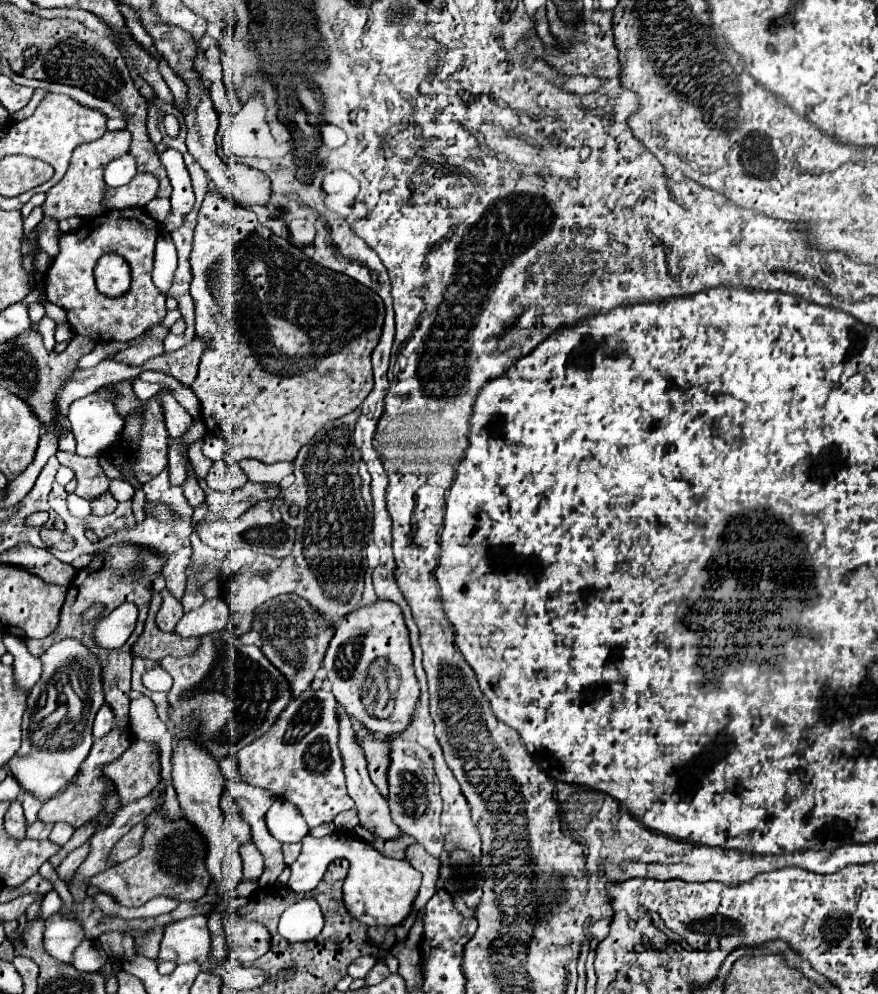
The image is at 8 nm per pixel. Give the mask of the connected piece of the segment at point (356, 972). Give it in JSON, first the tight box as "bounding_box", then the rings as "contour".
{"bounding_box":[349,954,375,978],"contour":[[[369,954],[359,956],[349,964],[349,976],[351,978],[365,978],[367,972],[373,968],[373,964],[375,964],[373,956],[369,956]]]}

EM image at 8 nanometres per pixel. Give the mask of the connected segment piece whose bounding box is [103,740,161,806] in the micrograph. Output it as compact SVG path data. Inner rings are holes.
M135 740L123 756L105 764L103 772L113 780L121 806L147 796L159 784L159 764L153 758L151 744Z

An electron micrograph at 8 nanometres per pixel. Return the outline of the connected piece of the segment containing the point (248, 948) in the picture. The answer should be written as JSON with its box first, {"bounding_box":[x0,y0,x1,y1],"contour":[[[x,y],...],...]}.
{"bounding_box":[225,918,271,966],"contour":[[[227,918],[225,932],[227,932],[227,946],[231,958],[241,962],[243,966],[251,964],[255,958],[263,956],[269,950],[271,934],[267,932],[265,926],[257,922]]]}

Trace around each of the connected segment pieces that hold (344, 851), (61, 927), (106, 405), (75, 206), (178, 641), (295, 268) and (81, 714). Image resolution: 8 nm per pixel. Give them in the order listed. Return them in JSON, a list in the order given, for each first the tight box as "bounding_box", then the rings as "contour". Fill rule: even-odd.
[{"bounding_box":[287,832,421,926],"contour":[[[335,832],[331,836],[313,838],[311,834],[303,840],[303,850],[299,858],[291,864],[291,876],[287,886],[295,892],[309,892],[313,890],[319,880],[323,878],[327,866],[335,858],[347,858],[351,862],[349,866],[349,878],[345,878],[345,904],[357,922],[363,926],[395,926],[399,924],[411,910],[411,904],[419,892],[421,884],[421,872],[417,872],[407,860],[395,860],[387,858],[375,848],[371,848],[365,842],[359,842],[353,832]]]},{"bounding_box":[45,912,83,964],"contour":[[[57,912],[45,922],[45,950],[57,960],[71,964],[71,954],[81,940],[83,930],[73,918],[63,918],[61,912]]]},{"bounding_box":[69,386,123,456],"contour":[[[105,386],[85,398],[75,400],[69,406],[69,428],[75,434],[77,440],[77,454],[79,456],[101,456],[107,448],[111,448],[115,442],[121,440],[123,434],[123,418],[115,408],[115,398],[117,398],[117,390],[115,386]]]},{"bounding_box":[43,130,131,220],"contour":[[[117,130],[117,132],[105,132],[105,136],[93,140],[93,142],[85,142],[81,146],[77,146],[73,150],[71,156],[71,164],[67,174],[63,176],[61,182],[57,182],[49,192],[47,198],[43,202],[43,214],[47,218],[53,220],[65,220],[69,216],[81,216],[81,218],[89,218],[89,216],[99,216],[101,208],[103,208],[103,192],[107,188],[105,180],[103,180],[103,170],[105,164],[117,156],[123,156],[131,146],[131,136],[129,130]]]},{"bounding_box":[133,590,201,660],"contour":[[[151,590],[149,616],[147,616],[143,634],[139,636],[137,644],[133,646],[133,654],[139,658],[161,660],[165,656],[189,656],[189,654],[197,652],[197,648],[201,646],[201,638],[183,638],[175,632],[167,634],[167,632],[161,632],[157,628],[155,616],[159,612],[159,604],[161,604],[159,592]]]},{"bounding_box":[191,192,385,466],"contour":[[[209,192],[199,210],[199,222],[195,228],[195,242],[193,242],[193,252],[191,252],[191,268],[193,268],[191,296],[197,308],[195,330],[197,330],[197,336],[207,340],[207,348],[199,362],[199,376],[195,378],[191,388],[201,402],[201,416],[203,416],[207,432],[213,436],[223,436],[229,444],[229,450],[225,454],[227,464],[237,466],[239,460],[243,458],[255,458],[267,464],[295,460],[301,446],[305,446],[317,432],[321,432],[321,428],[327,422],[337,420],[361,406],[367,392],[373,388],[371,352],[381,338],[383,316],[385,316],[385,306],[383,306],[383,300],[377,296],[377,292],[365,288],[363,284],[355,282],[353,278],[345,274],[339,274],[339,272],[333,272],[329,268],[315,264],[309,256],[303,254],[301,248],[293,246],[289,240],[273,234],[267,226],[263,226],[257,220],[255,212],[241,208],[239,204],[223,198],[217,192]]]},{"bounding_box":[9,638,105,802],"contour":[[[65,638],[45,650],[39,660],[43,674],[29,690],[23,716],[23,744],[9,760],[9,770],[23,790],[45,802],[77,774],[87,758],[93,746],[91,726],[97,710],[105,702],[105,694],[101,688],[101,664],[97,664],[95,654],[91,654],[89,646],[81,640]],[[63,690],[67,690],[67,694]]]}]

